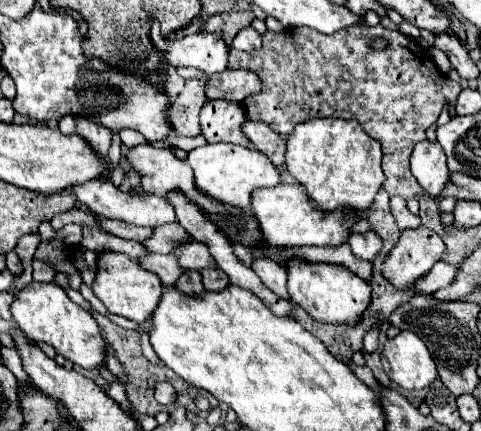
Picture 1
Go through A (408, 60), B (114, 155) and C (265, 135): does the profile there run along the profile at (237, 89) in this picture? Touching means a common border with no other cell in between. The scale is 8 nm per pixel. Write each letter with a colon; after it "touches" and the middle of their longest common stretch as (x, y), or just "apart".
A: touches (255, 74)
B: apart
C: apart

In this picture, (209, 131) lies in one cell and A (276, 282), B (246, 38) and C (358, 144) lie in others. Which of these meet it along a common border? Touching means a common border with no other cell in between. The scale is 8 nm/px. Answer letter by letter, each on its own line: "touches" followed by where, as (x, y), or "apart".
A: apart
B: apart
C: apart

